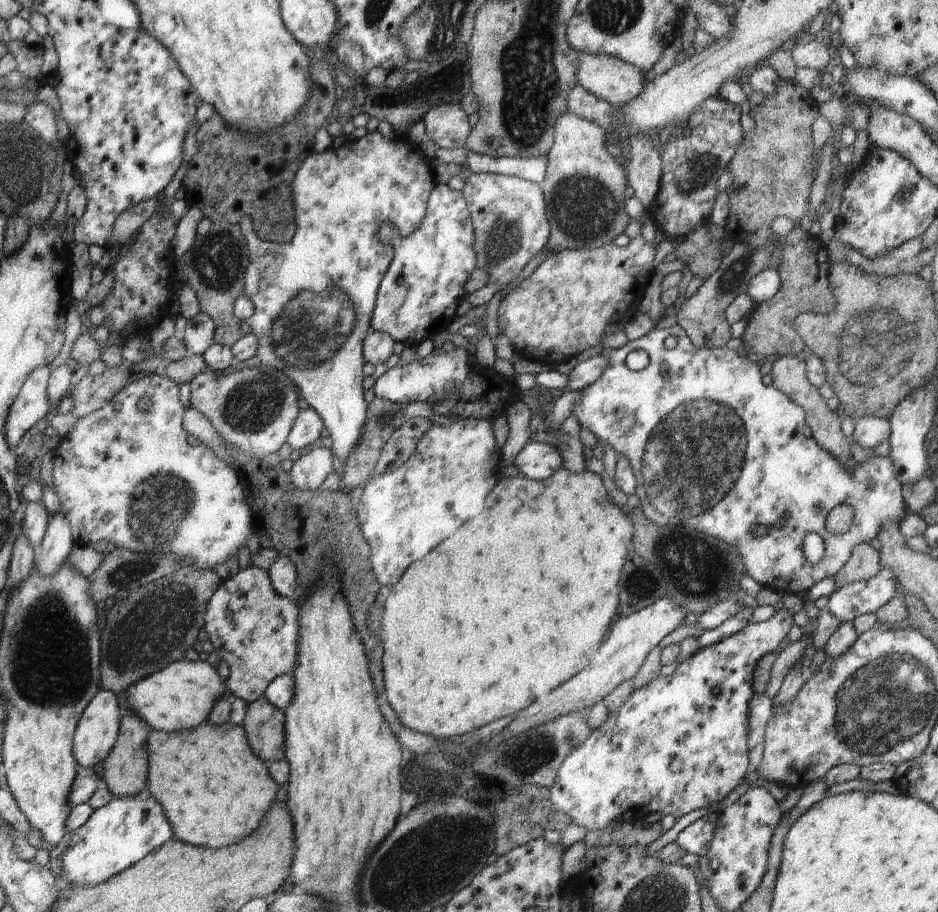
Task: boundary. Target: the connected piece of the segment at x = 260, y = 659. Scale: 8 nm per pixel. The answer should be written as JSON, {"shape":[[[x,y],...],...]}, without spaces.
{"shape":[[[261,568],[240,570],[236,578],[222,582],[208,601],[204,615],[205,628],[216,654],[228,664],[229,677],[225,680],[226,692],[248,703],[265,696],[267,684],[272,679],[291,673],[297,665],[299,643],[300,606],[292,599],[280,596],[272,586],[268,572]]]}

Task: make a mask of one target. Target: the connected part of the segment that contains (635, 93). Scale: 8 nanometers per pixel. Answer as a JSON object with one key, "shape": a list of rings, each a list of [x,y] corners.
{"shape":[[[581,54],[579,84],[612,106],[624,106],[640,96],[649,75],[637,66],[605,54]]]}

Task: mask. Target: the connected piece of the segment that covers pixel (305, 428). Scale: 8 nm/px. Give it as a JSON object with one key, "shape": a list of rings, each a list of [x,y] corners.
{"shape":[[[300,409],[288,435],[287,442],[294,450],[306,448],[306,446],[319,439],[320,432],[324,427],[320,415],[316,414],[314,409]]]}

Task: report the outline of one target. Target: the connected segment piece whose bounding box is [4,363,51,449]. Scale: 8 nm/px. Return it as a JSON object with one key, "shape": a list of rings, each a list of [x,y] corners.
{"shape":[[[51,364],[37,366],[23,382],[18,396],[13,400],[5,424],[5,439],[12,449],[20,438],[40,422],[49,410],[47,382],[51,373]]]}

